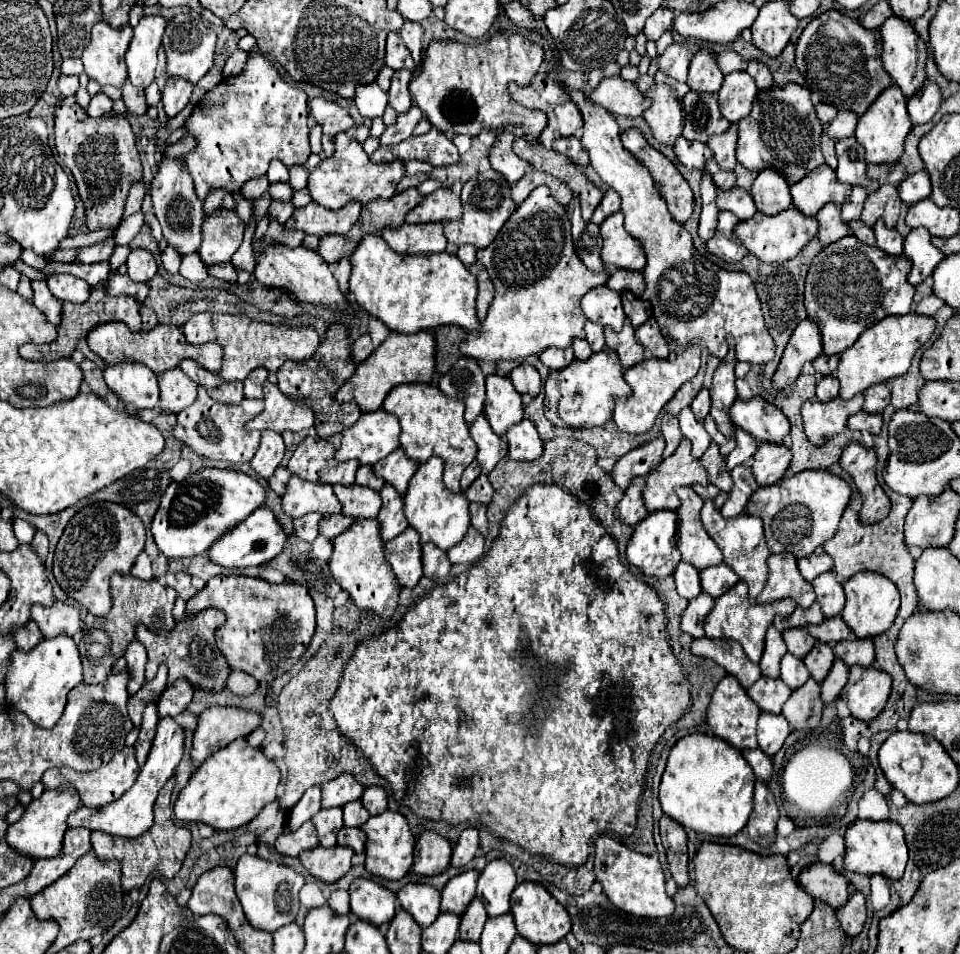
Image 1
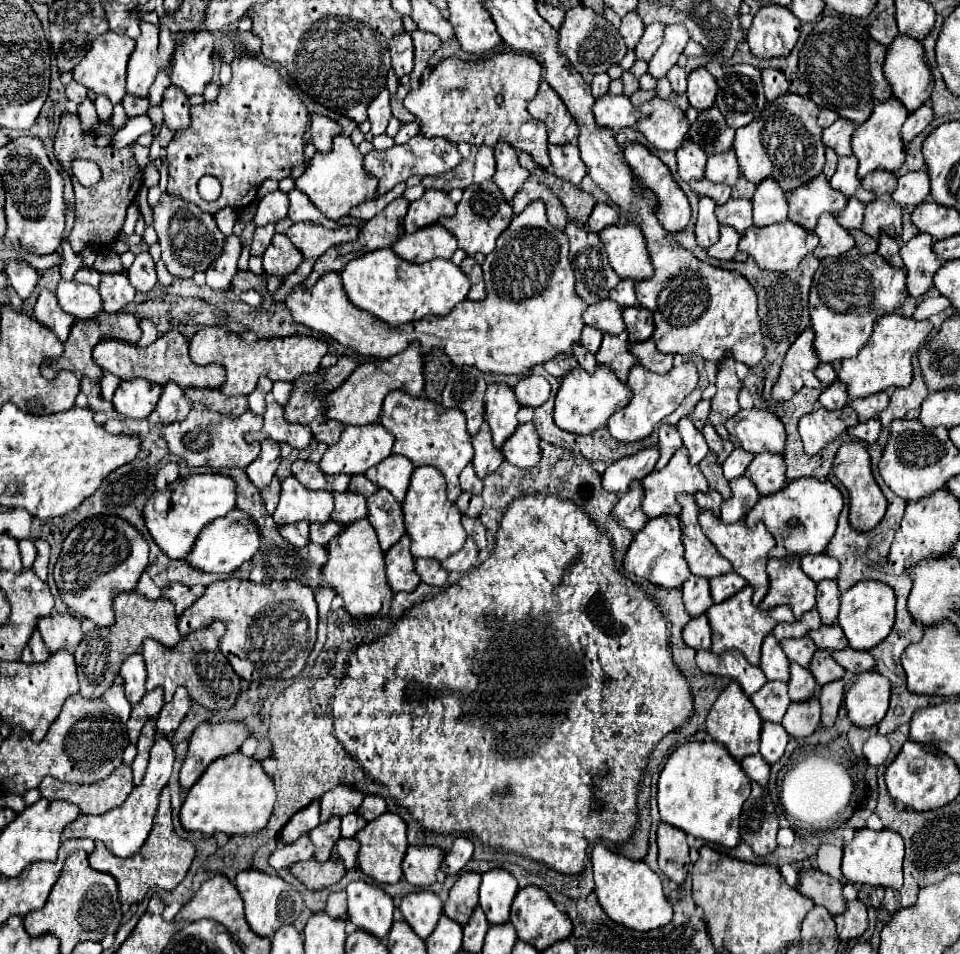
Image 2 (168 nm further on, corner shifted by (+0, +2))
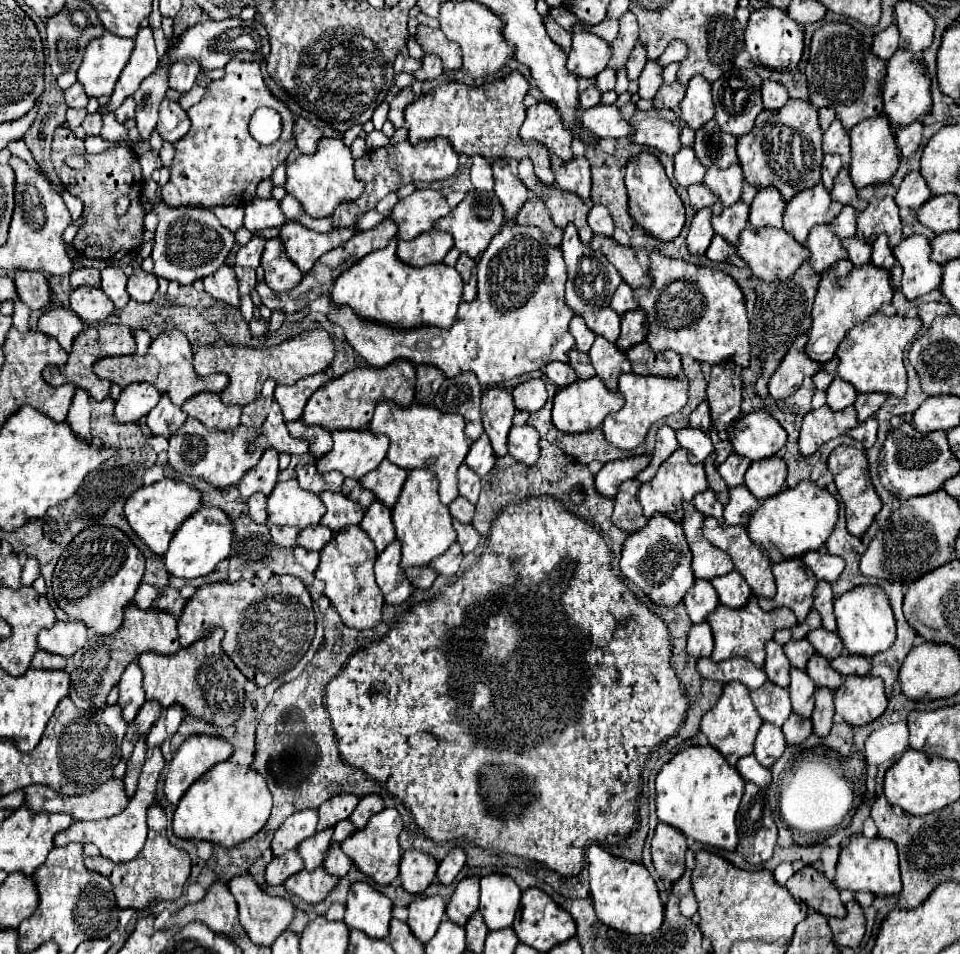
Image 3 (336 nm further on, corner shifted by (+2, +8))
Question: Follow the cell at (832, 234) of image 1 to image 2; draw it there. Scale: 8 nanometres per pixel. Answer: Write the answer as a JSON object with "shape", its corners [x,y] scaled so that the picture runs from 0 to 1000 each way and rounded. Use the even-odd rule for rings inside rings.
{"shape":[[[858,223],[852,230],[852,236],[848,240],[848,244],[852,246],[854,255],[848,261],[848,269],[858,271],[858,269],[873,269],[881,263],[885,263],[890,259],[890,251],[888,246],[877,240],[871,232],[871,227],[865,227],[865,223]]]}

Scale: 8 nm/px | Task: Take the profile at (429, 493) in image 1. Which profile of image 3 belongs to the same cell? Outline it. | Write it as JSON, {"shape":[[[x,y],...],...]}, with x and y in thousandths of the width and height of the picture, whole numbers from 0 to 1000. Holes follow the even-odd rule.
{"shape":[[[427,494],[415,527],[408,534],[408,546],[413,552],[413,565],[419,569],[419,594],[446,592],[452,584],[460,582],[473,567],[475,557],[471,552],[471,540],[454,519],[454,498],[450,494]]]}

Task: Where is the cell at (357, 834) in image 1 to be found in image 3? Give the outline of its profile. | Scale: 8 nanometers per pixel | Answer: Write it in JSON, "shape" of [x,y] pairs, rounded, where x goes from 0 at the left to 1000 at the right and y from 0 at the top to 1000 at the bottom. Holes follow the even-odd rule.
{"shape":[[[346,884],[344,890],[342,890],[342,896],[338,900],[338,909],[344,917],[350,917],[350,919],[356,919],[365,913],[367,909],[367,900],[363,900],[363,896],[358,896],[354,892],[354,884]]]}

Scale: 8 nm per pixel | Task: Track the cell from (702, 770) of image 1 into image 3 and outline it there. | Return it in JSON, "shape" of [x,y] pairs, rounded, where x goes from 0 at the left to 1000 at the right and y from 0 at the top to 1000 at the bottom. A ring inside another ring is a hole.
{"shape":[[[721,781],[713,787],[704,789],[685,810],[683,814],[683,852],[685,858],[704,867],[715,877],[721,877],[733,886],[750,888],[756,892],[765,892],[769,886],[769,869],[767,869],[767,850],[775,831],[775,817],[767,808],[767,804],[758,802],[758,798],[750,791],[750,787],[740,781]]]}

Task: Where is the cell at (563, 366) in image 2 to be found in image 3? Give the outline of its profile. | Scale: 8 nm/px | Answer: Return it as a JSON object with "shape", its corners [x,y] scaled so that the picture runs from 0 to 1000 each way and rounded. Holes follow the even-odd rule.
{"shape":[[[571,381],[571,385],[567,385],[567,391],[581,406],[588,406],[588,404],[602,399],[602,393],[594,381]]]}

